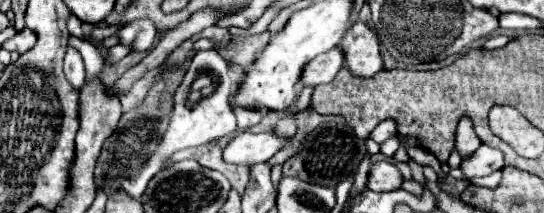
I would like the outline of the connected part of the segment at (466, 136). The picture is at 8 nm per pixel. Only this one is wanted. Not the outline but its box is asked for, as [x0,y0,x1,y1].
[456,117,480,159]

